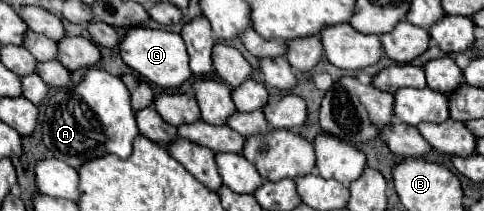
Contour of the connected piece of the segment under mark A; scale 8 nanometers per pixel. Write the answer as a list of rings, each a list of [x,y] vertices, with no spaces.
[[[89,67],[81,83],[75,85],[73,89],[51,87],[47,99],[37,109],[39,109],[41,139],[49,155],[65,161],[75,169],[83,165],[83,161],[107,153],[127,159],[133,149],[133,139],[139,135],[127,87],[119,77],[97,67]]]

